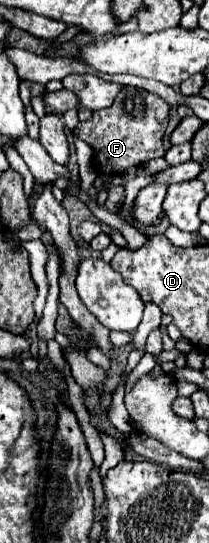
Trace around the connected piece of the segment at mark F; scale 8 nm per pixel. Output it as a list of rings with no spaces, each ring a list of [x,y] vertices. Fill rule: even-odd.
[[[124,87],[114,103],[104,111],[94,111],[86,123],[78,123],[74,137],[86,141],[94,149],[94,157],[100,169],[110,169],[122,175],[132,165],[142,165],[154,157],[164,155],[164,131],[168,125],[170,105],[144,89]]]

